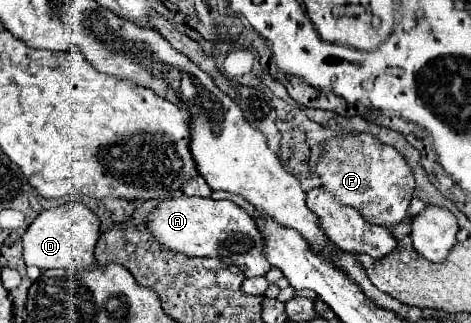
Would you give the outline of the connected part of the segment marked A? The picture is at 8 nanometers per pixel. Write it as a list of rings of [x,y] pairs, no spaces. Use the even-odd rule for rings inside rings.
[[[179,197],[159,203],[153,219],[147,223],[149,231],[167,249],[187,257],[215,257],[223,263],[235,265],[245,277],[263,277],[271,269],[263,255],[263,235],[255,221],[233,201],[215,201],[211,197]]]

